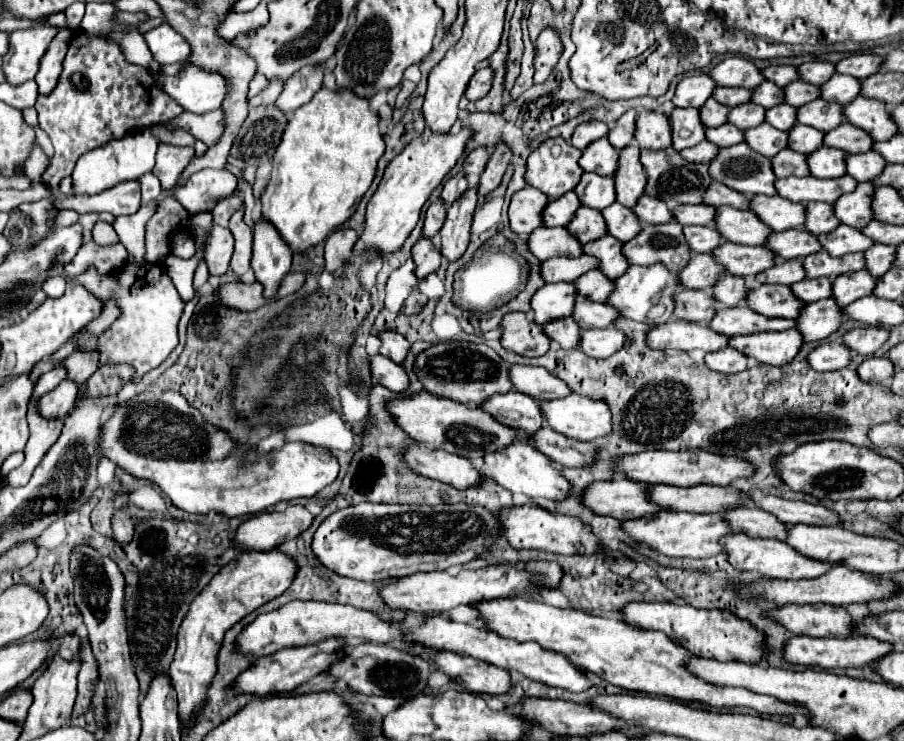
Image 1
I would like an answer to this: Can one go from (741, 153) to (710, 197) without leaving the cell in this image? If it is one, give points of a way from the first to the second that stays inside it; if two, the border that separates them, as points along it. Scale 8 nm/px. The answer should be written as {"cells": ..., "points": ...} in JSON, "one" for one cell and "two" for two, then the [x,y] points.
{"cells":"two","points":[[715,181],[722,182],[722,184],[726,184],[726,186],[751,197]]}

